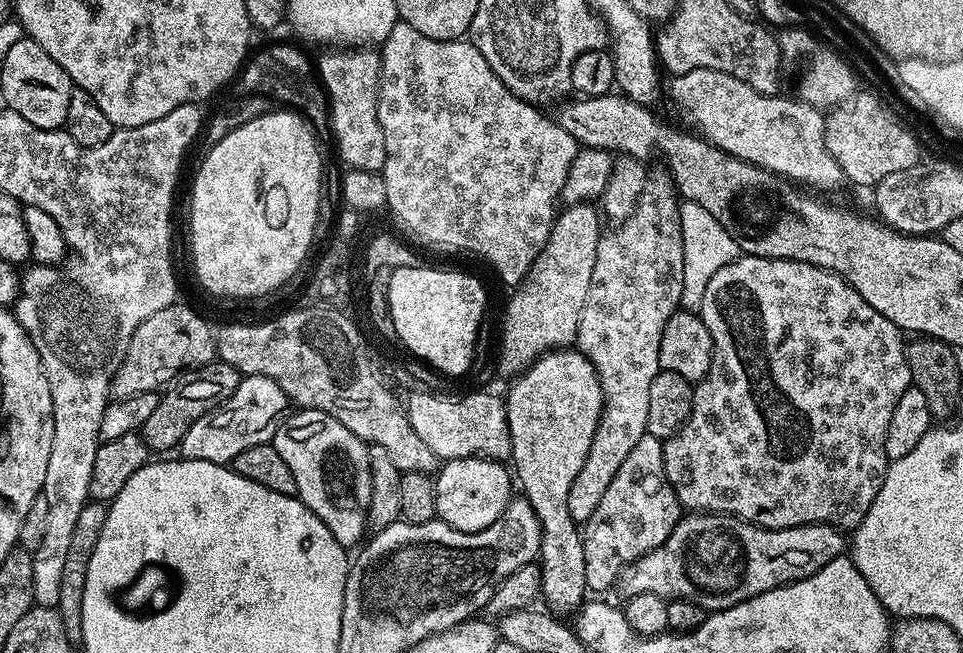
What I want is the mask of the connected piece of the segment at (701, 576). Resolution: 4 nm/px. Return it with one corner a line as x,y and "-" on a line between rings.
684,514
674,526
670,538
631,565
626,572
628,584
636,592
654,592
665,598
698,602
705,610
729,608
743,600
754,598
766,590
792,584
813,576
822,566
845,555
846,536
831,524
807,524
797,528
758,528
746,520
723,514

